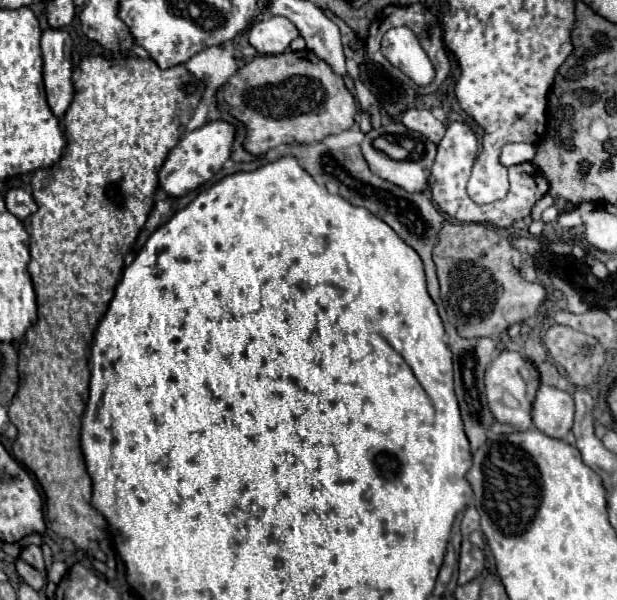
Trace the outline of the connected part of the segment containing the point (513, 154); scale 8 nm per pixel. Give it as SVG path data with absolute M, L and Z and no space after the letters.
M505 144L501 152L501 164L503 166L515 166L523 162L531 162L535 158L535 146L533 144Z

